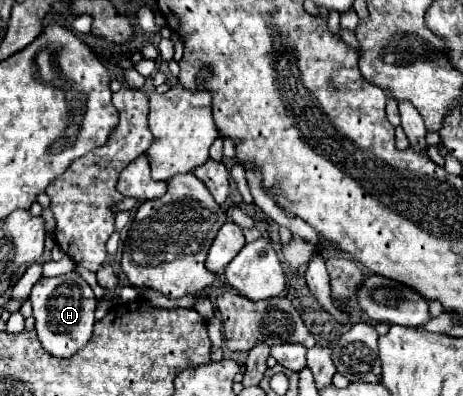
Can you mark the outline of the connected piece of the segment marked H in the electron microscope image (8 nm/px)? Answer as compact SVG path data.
M69 272L55 278L41 278L35 284L29 302L33 304L37 338L49 354L57 358L71 358L91 340L95 324L93 312L97 306L97 298L91 286L77 272Z

